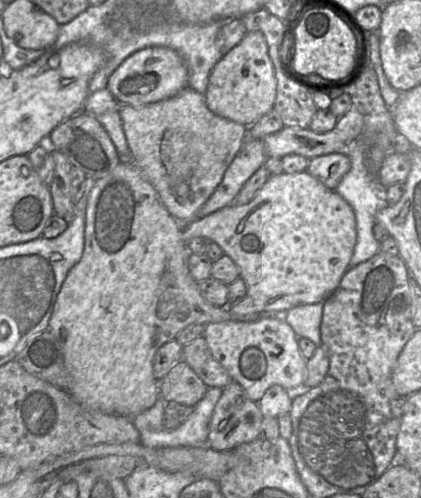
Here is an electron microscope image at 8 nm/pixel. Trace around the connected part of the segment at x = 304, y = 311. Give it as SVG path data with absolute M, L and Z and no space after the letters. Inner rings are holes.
M324 303L303 304L285 313L285 321L298 338L308 338L318 347L321 345L321 322Z

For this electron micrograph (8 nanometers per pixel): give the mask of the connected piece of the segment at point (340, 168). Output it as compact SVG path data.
M332 153L310 159L307 172L324 184L335 190L351 168L351 161L346 153Z

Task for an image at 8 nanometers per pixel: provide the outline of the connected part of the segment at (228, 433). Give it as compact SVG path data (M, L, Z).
M231 382L223 388L214 408L209 426L208 446L217 451L226 451L257 439L263 417L258 402L251 400L239 383Z

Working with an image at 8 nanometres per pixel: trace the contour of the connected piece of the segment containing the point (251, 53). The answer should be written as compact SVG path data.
M253 31L217 62L209 75L204 96L207 107L214 114L249 127L274 110L276 94L274 66L266 38L262 32Z

